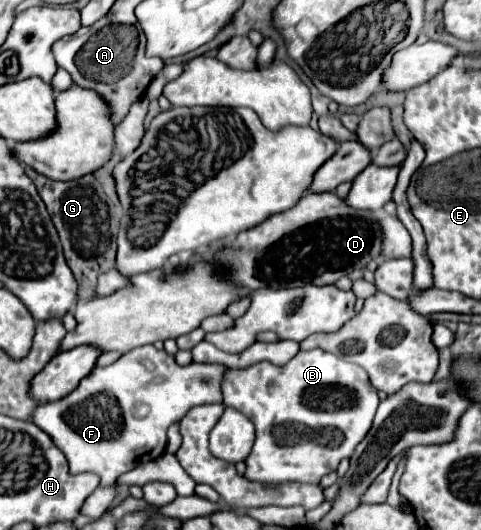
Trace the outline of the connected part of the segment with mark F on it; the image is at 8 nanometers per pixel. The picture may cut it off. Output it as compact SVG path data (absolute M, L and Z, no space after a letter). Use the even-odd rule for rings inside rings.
M138 346L124 356L120 356L114 364L102 366L100 376L86 376L78 384L76 390L66 394L64 398L56 402L48 402L36 408L34 412L34 424L42 428L52 442L64 452L64 456L70 460L70 474L82 474L82 472L92 472L100 476L100 484L108 486L114 484L116 478L138 464L150 462L158 458L166 450L166 430L170 424L182 420L190 406L200 406L200 404L210 404L210 402L222 402L220 394L220 382L226 366L222 364L198 364L192 362L188 366L176 364L174 356L166 354L164 350L156 350L154 346ZM146 404L148 414L136 416L136 406ZM118 406L122 410L124 426L118 436Z

